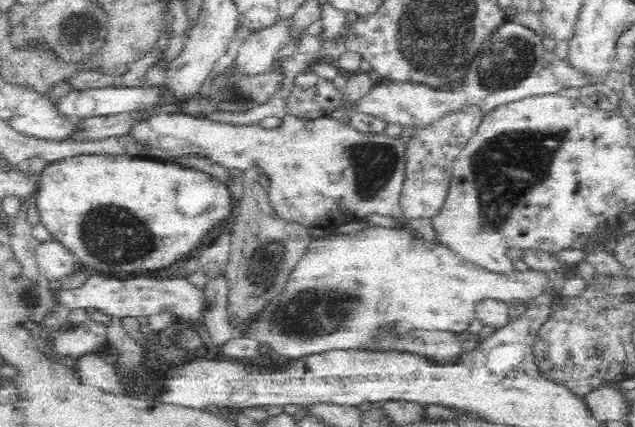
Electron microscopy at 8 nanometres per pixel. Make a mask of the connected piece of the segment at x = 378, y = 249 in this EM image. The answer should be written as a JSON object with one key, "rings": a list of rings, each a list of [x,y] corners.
{"rings":[[[403,223],[398,227],[373,225],[359,230],[351,227],[312,240],[290,273],[284,291],[269,301],[267,308],[250,325],[248,335],[267,343],[278,355],[292,359],[330,350],[369,349],[373,333],[379,328],[388,329],[378,323],[390,323],[389,329],[394,333],[410,330],[463,332],[475,320],[476,302],[492,298],[526,304],[550,283],[544,272],[530,269],[512,275],[490,273],[477,263],[462,259],[442,243],[424,237],[416,239],[412,235],[413,231]]]}

